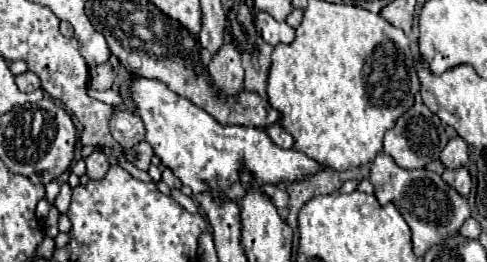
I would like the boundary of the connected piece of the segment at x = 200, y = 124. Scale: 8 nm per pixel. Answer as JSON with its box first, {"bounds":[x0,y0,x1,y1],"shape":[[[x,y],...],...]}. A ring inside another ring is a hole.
{"bounds":[128,75,324,199],"shape":[[[132,75],[128,95],[134,103],[136,115],[144,121],[146,141],[152,145],[156,157],[160,157],[160,161],[184,185],[188,185],[194,195],[210,191],[220,199],[240,199],[250,189],[258,189],[266,183],[278,185],[280,181],[302,181],[324,169],[318,161],[308,159],[296,149],[280,149],[264,129],[220,125],[204,109],[194,105],[190,99],[172,93],[156,79]],[[242,173],[248,173],[252,183],[242,185]]]}

